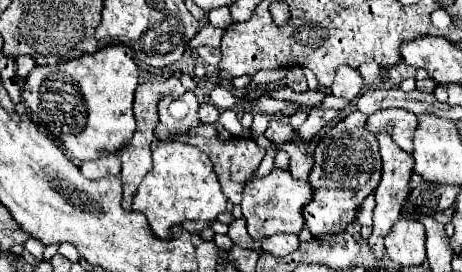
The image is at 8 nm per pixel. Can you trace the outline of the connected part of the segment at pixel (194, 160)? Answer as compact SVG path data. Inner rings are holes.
M155 140L151 144L151 154L153 168L147 172L137 190L137 196L133 198L133 210L143 212L147 216L149 226L157 238L169 238L171 226L181 224L183 220L207 222L217 218L217 214L225 212L227 198L205 152L179 140L173 142Z

